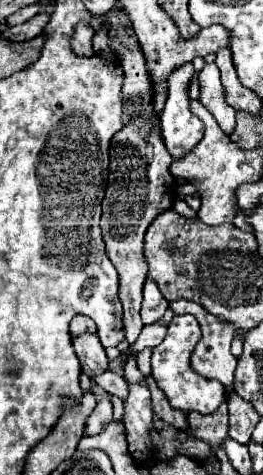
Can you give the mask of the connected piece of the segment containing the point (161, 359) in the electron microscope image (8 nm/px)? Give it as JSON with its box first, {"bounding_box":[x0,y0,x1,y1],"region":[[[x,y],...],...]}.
{"bounding_box":[152,315,226,415],"region":[[[174,315],[168,325],[168,337],[158,347],[154,347],[152,353],[152,377],[158,381],[162,391],[166,393],[170,405],[180,411],[198,411],[202,415],[214,413],[220,403],[226,401],[226,389],[220,381],[212,381],[206,377],[196,375],[196,371],[190,365],[190,355],[194,346],[201,338],[201,329],[194,315]]]}

